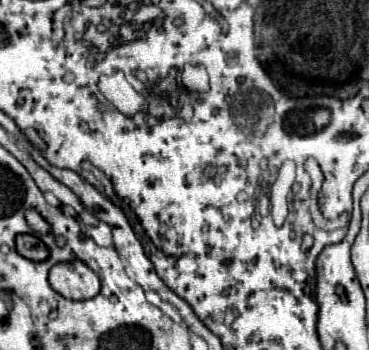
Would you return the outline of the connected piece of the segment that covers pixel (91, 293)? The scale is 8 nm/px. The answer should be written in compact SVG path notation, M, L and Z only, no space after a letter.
M83 261L53 265L49 271L49 285L65 299L91 299L99 293L99 277Z

